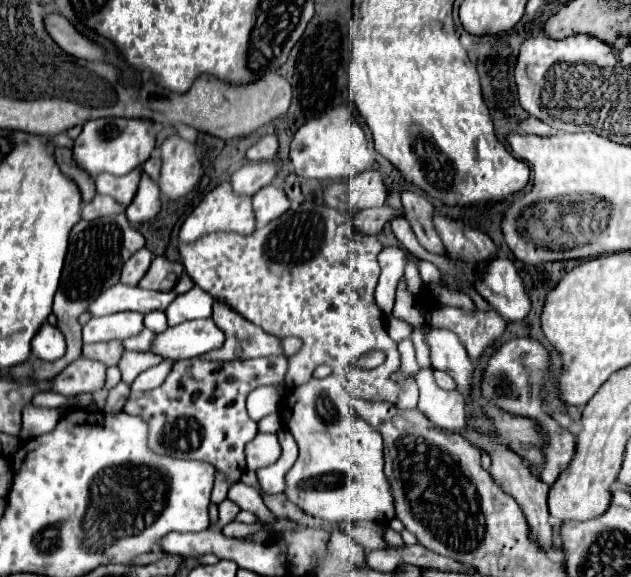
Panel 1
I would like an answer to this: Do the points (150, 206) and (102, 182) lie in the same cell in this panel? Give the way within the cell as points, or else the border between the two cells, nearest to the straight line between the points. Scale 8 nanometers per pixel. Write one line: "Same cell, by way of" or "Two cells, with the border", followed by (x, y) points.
Two cells, with the border (126, 207), (130, 205), (130, 202), (132, 202), (134, 196), (136, 195), (136, 192), (138, 191), (138, 186), (143, 172)

